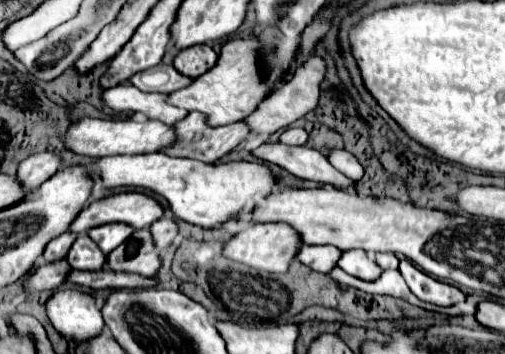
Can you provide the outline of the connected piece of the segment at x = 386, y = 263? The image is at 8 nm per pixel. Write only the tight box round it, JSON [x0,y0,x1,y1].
[376,253,398,269]

